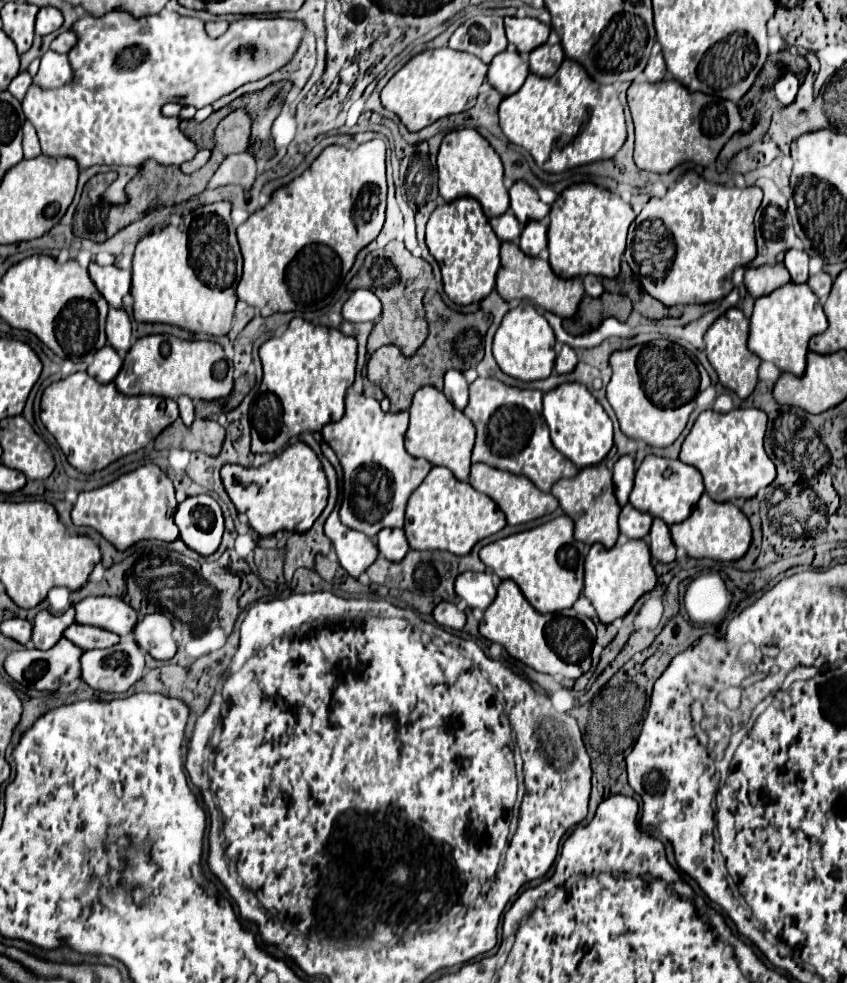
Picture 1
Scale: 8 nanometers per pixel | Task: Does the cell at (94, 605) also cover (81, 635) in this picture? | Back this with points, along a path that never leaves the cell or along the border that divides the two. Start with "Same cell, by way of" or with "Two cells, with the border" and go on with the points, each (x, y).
Two cells, with the border (74, 623), (87, 625), (90, 627), (97, 627), (109, 632), (114, 632), (115, 634), (118, 634), (120, 637)

